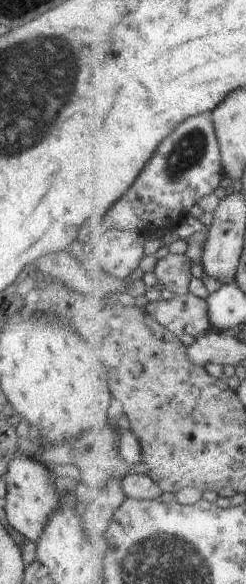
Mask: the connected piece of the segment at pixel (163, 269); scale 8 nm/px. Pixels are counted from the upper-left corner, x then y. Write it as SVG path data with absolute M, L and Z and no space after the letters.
M168 255L156 261L155 273L159 280L159 287L168 288L177 296L189 294L189 283L193 279L191 263L193 259L189 255Z

